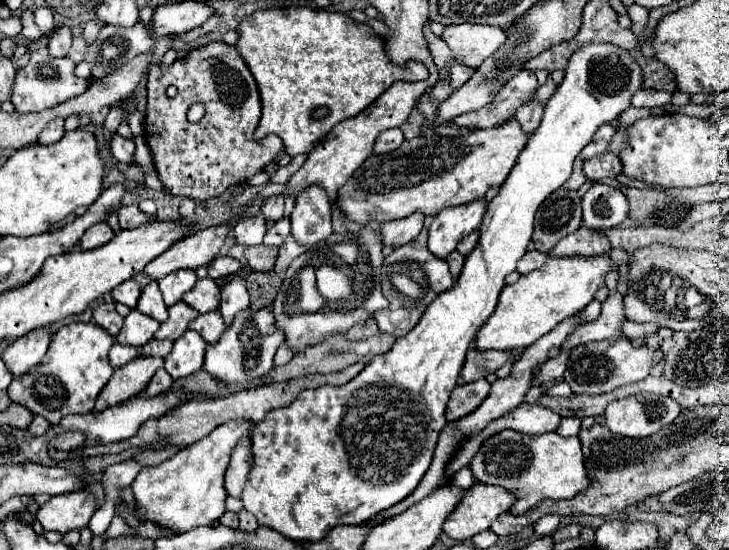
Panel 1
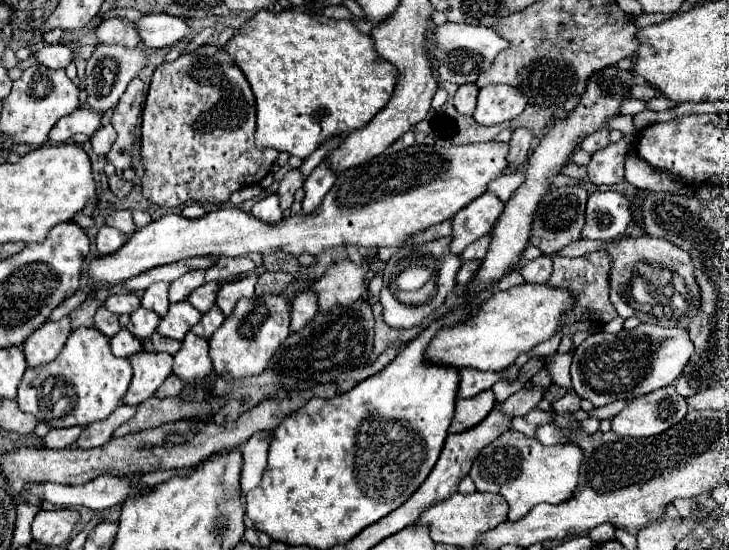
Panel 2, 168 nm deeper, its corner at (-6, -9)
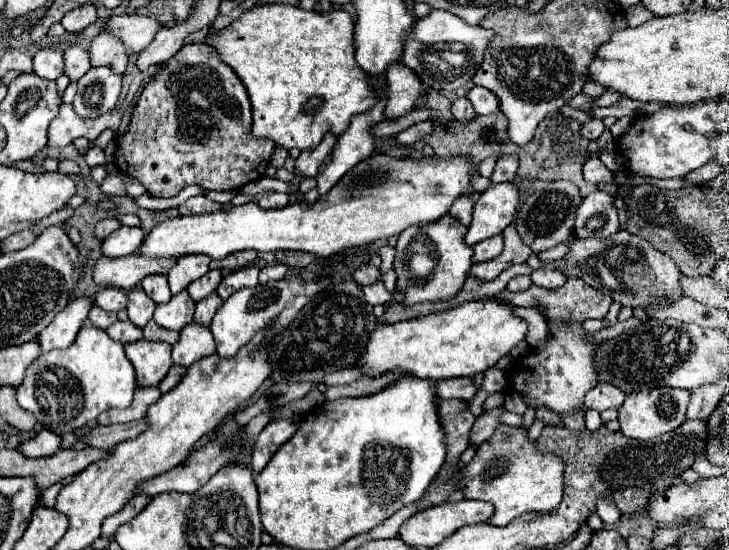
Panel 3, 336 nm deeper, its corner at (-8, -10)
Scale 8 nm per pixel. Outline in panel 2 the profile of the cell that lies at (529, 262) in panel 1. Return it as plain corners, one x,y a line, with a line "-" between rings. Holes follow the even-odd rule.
538,256
532,262
524,262
518,272
522,274
522,278
526,282
534,282
534,284
542,284
548,282
550,274
552,274
552,258
550,256

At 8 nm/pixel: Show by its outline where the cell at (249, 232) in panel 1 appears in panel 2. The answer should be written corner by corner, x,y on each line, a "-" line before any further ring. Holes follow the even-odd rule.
270,194
270,196
262,198
260,202
256,202
256,206
252,208
250,214
252,214
254,218
258,218
258,220
262,220
262,222
270,222
270,224
280,222
280,218
284,218
284,214
282,214
282,210
280,210
280,206
278,206
276,194

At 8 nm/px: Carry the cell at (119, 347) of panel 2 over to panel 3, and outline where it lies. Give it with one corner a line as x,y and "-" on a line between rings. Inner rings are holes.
116,321
106,329
106,333
120,343
134,343
142,339
142,329
134,327
132,321

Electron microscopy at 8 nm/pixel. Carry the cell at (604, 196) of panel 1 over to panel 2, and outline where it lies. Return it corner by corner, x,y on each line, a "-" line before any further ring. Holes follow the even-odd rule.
594,192
588,198
586,226
582,230
582,236
592,238
592,240
614,240
614,238
620,238
626,232
626,226
630,222
632,222
630,200
624,194
618,194
618,192

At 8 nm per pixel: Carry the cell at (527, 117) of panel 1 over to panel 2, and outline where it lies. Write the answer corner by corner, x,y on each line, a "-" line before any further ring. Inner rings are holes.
516,128
510,140
510,168
518,168
526,162
528,152
534,144
534,134
528,128

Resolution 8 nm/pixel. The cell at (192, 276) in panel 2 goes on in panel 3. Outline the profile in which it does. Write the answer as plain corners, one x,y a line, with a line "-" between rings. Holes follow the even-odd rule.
182,255
176,259
174,267
168,271
168,283
170,291
178,293
186,289
194,279
200,279
210,265
210,257
206,255

